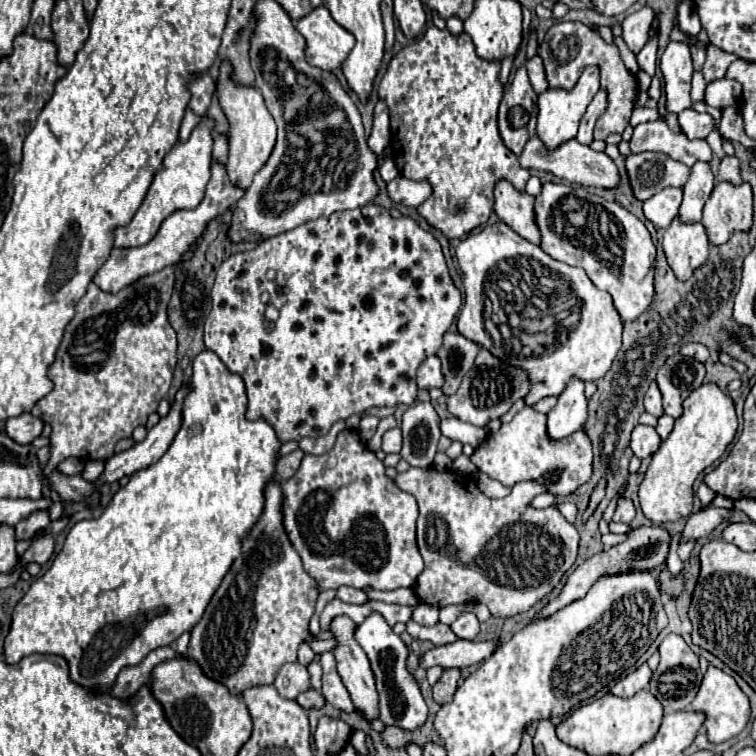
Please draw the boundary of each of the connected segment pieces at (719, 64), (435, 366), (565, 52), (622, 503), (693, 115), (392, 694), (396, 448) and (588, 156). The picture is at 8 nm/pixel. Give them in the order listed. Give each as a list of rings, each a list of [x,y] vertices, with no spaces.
[[[705,29],[699,31],[697,39],[699,39],[701,43],[705,43],[705,47],[707,47],[707,49],[705,49],[705,51],[707,51],[707,61],[705,61],[705,65],[703,65],[702,68],[705,81],[711,83],[711,81],[715,81],[715,79],[721,79],[721,77],[725,75],[727,67],[729,67],[737,57],[735,57],[733,53],[727,53],[727,51],[723,51],[723,49],[719,49],[717,45],[713,45],[713,43],[709,41]]]
[[[431,355],[417,369],[417,385],[421,389],[429,389],[429,387],[441,387],[441,383],[443,383],[441,363],[437,363],[437,357]]]
[[[561,21],[555,23],[543,43],[539,45],[539,55],[545,63],[545,75],[549,81],[549,87],[573,87],[573,83],[579,79],[583,67],[597,65],[601,69],[601,87],[609,91],[609,107],[605,109],[605,115],[595,125],[595,139],[605,139],[609,133],[623,133],[623,129],[629,125],[629,117],[633,111],[633,101],[637,95],[637,81],[633,79],[633,73],[627,71],[627,67],[621,61],[617,45],[607,45],[591,27],[579,21]]]
[[[619,497],[617,501],[617,509],[613,515],[613,521],[621,521],[621,523],[631,523],[631,519],[635,517],[635,505],[631,499]]]
[[[685,109],[679,113],[679,127],[687,139],[705,139],[713,127],[713,117],[709,113],[697,113],[695,109]]]
[[[371,613],[359,627],[357,627],[357,643],[367,653],[375,679],[377,679],[377,691],[379,691],[379,707],[381,707],[381,721],[385,725],[399,725],[401,729],[417,729],[427,719],[427,705],[421,697],[417,681],[407,673],[405,659],[409,649],[401,641],[399,635],[393,633],[391,625],[383,619],[379,613]]]
[[[399,427],[389,429],[383,435],[383,451],[385,453],[399,453],[401,451],[401,443],[403,443],[403,437],[401,437],[401,429]]]
[[[535,135],[533,139],[529,139],[529,143],[525,145],[523,153],[519,155],[519,163],[525,169],[539,169],[539,171],[551,171],[553,175],[571,181],[571,183],[579,183],[579,185],[593,185],[593,187],[615,187],[619,183],[619,173],[615,163],[599,151],[593,151],[589,145],[579,143],[577,139],[569,139],[565,143],[561,143],[557,149],[547,149],[545,143]]]

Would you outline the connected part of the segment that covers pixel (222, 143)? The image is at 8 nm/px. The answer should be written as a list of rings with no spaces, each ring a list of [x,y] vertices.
[[[221,133],[213,135],[213,157],[221,163],[225,163],[225,155],[227,155],[227,139]]]

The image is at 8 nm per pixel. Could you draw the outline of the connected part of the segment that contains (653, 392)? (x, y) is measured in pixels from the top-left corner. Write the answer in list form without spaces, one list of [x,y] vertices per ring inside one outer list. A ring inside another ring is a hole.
[[[655,381],[649,385],[649,391],[645,393],[645,409],[647,409],[647,413],[651,413],[651,415],[655,415],[655,417],[661,417],[661,415],[663,415],[661,391],[659,391],[659,387],[657,387]]]

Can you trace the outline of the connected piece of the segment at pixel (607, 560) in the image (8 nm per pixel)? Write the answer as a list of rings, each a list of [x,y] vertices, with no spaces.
[[[651,525],[651,527],[637,527],[631,531],[629,539],[625,543],[619,543],[615,547],[611,547],[609,551],[601,551],[597,555],[593,555],[591,559],[587,559],[583,565],[579,565],[567,579],[563,591],[559,593],[557,599],[553,599],[549,605],[545,605],[537,615],[535,619],[541,619],[541,617],[549,617],[553,615],[555,611],[559,611],[561,607],[581,599],[589,587],[597,581],[597,577],[601,575],[609,575],[609,573],[617,573],[617,571],[629,571],[629,569],[653,569],[657,567],[665,557],[667,557],[667,551],[669,551],[669,533],[657,525]]]

